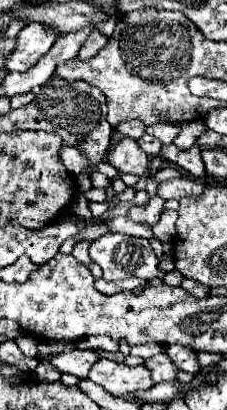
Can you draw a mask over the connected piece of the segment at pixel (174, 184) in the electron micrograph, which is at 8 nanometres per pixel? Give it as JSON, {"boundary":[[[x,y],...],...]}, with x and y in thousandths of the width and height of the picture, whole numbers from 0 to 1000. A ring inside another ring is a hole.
{"boundary":[[[744,437],[692,451],[692,476],[718,485],[806,485],[806,480],[877,480],[894,471],[894,446],[850,437]]]}

